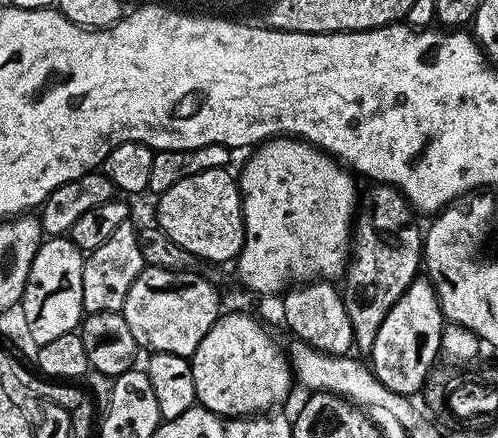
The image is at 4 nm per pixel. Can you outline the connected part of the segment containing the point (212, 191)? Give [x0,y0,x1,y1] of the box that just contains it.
[156,169,245,263]

